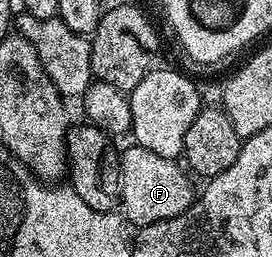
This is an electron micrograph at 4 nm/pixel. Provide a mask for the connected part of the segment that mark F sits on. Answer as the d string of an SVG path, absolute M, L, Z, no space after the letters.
M129 145L121 155L119 211L121 207L120 214L124 222L134 223L134 228L140 229L185 214L193 206L195 198L192 181L194 182L178 160L159 157L159 153L151 153L142 147Z

